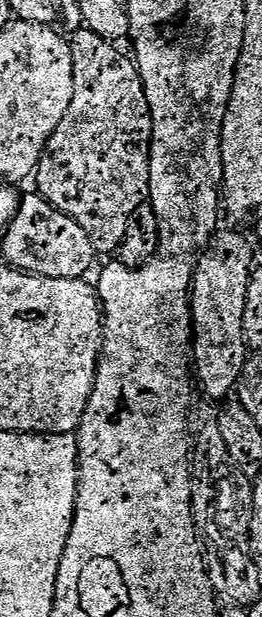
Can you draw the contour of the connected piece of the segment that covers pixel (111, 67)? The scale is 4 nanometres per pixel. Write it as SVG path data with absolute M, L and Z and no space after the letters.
M87 28L79 29L71 35L70 45L72 47L72 63L74 64L74 100L70 104L70 108L66 112L62 124L58 124L54 136L50 136L48 146L44 149L44 156L40 161L40 169L37 170L34 175L34 183L36 182L35 189L49 204L54 208L58 208L58 212L70 216L83 228L86 232L86 236L90 236L90 244L95 248L97 255L115 255L120 249L122 240L126 240L126 228L130 224L134 212L138 212L138 208L145 205L146 199L149 197L148 177L150 176L152 123L148 120L144 120L144 123L140 123L140 118L147 119L149 117L144 82L140 79L140 71L137 70L135 61L133 61L129 55L127 58L127 56L120 51L121 47L119 45L107 42L106 39L102 36L98 36L94 31Z

